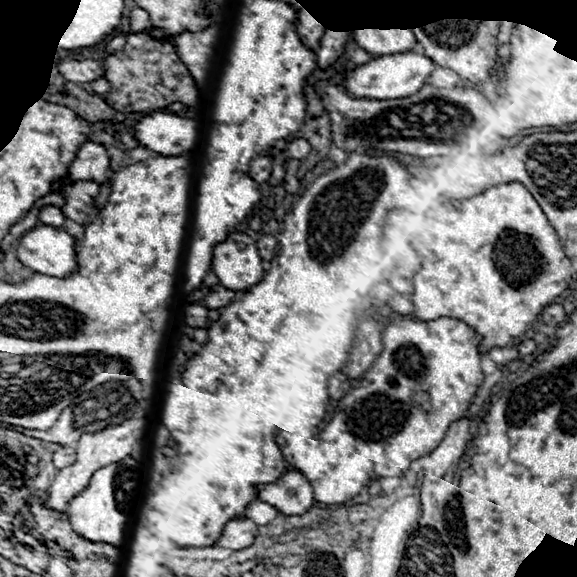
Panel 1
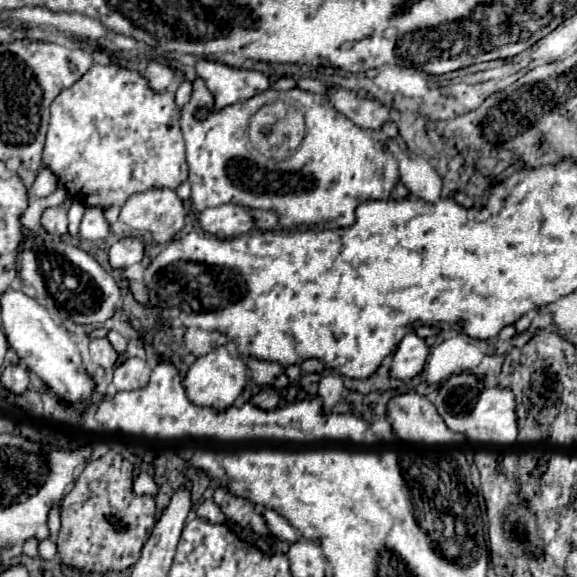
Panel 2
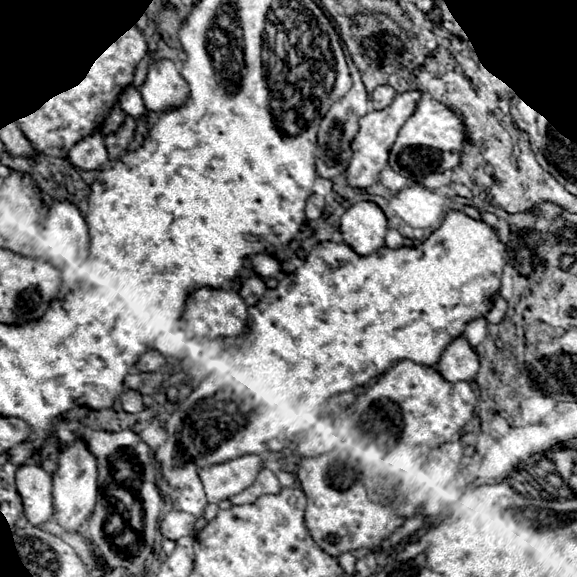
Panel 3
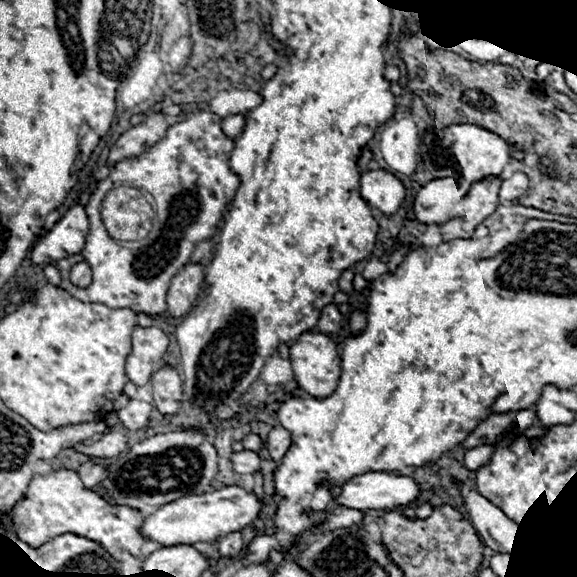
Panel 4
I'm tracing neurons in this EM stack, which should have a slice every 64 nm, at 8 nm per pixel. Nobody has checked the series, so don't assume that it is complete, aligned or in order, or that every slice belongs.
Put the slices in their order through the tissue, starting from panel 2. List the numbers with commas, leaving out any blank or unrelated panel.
2, 4, 3, 1

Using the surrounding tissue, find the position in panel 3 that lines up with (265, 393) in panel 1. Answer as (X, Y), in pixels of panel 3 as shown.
(353, 314)

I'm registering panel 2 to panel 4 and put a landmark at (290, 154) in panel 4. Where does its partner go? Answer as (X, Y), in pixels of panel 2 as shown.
(399, 259)

